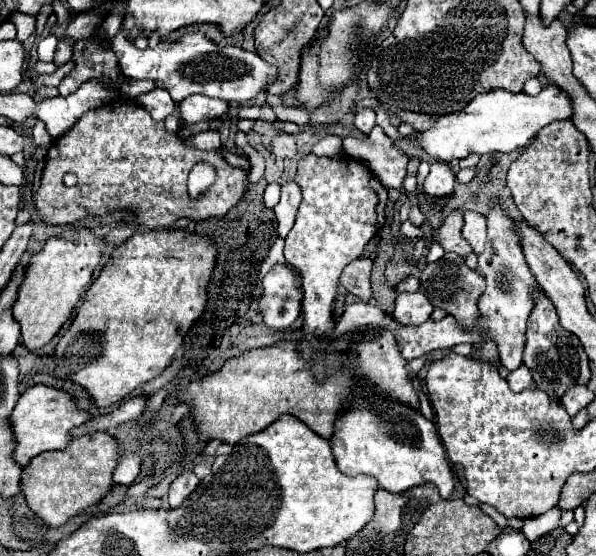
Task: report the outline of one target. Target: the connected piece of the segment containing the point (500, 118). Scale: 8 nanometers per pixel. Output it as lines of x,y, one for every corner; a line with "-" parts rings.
547,85
539,95
531,97
527,93
509,93
509,91
489,91
477,95
463,111
455,115
437,117
437,123
423,131
415,141
421,145
429,157
437,157
443,161
461,159
469,153
493,153
493,151
515,151
519,147
529,145
529,141
549,123
563,121
573,117
571,99
565,91
559,91
555,85

